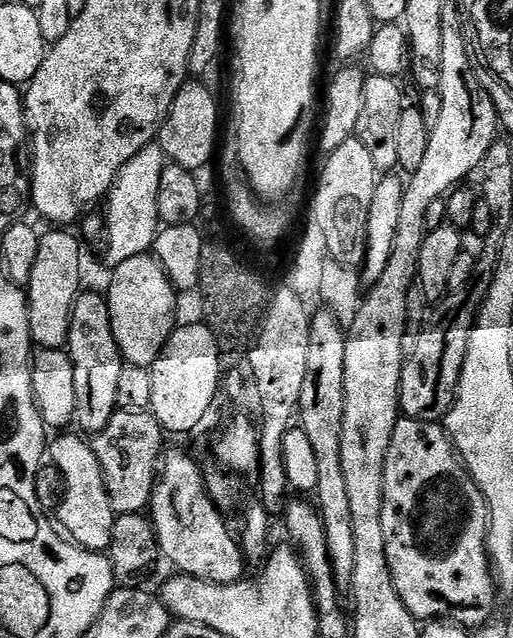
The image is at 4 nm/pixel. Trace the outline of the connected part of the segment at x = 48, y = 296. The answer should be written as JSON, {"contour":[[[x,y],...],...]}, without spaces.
{"contour":[[[48,230],[40,237],[38,256],[34,258],[34,270],[26,285],[28,302],[28,325],[32,343],[37,349],[63,349],[68,343],[69,314],[72,303],[81,291],[80,285],[80,244],[68,230]]]}

